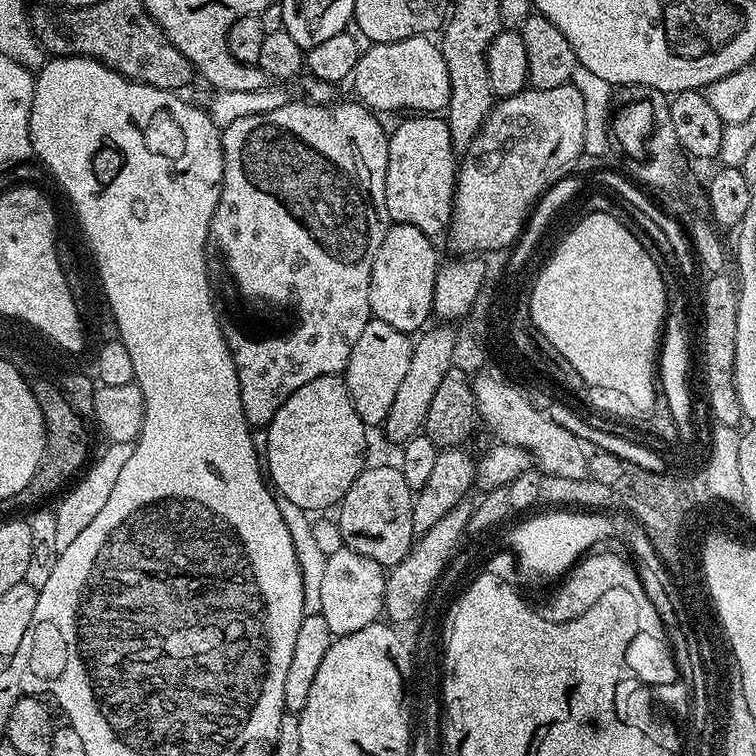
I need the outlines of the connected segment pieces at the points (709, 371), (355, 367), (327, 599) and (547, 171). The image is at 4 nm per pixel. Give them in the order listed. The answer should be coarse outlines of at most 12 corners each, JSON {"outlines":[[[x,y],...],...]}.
{"outlines":[[[704,284],[700,356],[717,425],[741,423],[734,386],[738,284]],[[375,318],[342,379],[366,426],[383,425],[414,340]],[[343,546],[326,555],[333,637],[381,619],[386,570]],[[575,84],[497,99],[446,239],[508,250],[584,156]]]}

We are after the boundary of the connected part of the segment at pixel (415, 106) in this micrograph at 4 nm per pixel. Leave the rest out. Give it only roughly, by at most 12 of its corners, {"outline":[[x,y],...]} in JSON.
{"outline":[[427,35],[369,43],[350,77],[377,114],[440,114],[450,70]]}

